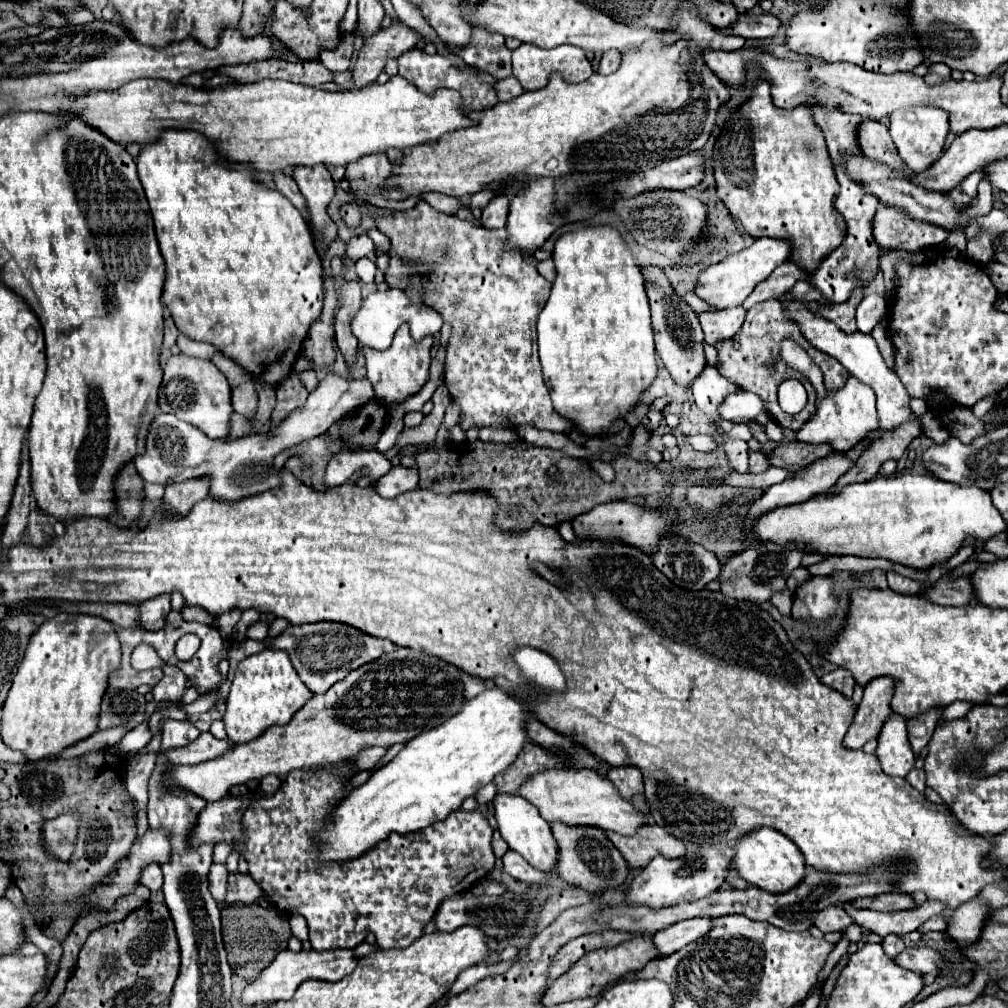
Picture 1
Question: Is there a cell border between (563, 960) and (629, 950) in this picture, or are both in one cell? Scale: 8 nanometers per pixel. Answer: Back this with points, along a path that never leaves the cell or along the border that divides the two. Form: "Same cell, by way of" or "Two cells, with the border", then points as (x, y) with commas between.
Two cells, with the border (549, 982), (559, 979), (560, 975), (564, 975), (564, 973), (571, 970), (572, 965), (590, 951), (615, 947), (624, 941), (632, 939), (638, 933)

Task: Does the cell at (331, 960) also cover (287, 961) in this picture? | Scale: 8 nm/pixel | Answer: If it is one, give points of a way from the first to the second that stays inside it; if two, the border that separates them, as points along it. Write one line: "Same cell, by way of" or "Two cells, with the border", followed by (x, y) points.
Same cell, by way of (310, 963)

